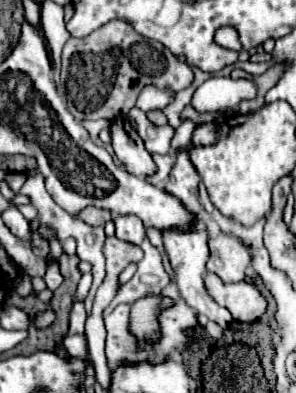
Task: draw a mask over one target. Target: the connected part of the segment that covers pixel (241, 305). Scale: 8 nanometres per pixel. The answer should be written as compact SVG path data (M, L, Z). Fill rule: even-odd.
M208 272L206 278L208 294L224 308L230 310L232 318L238 322L256 322L266 312L266 298L248 282L226 284L216 274Z

